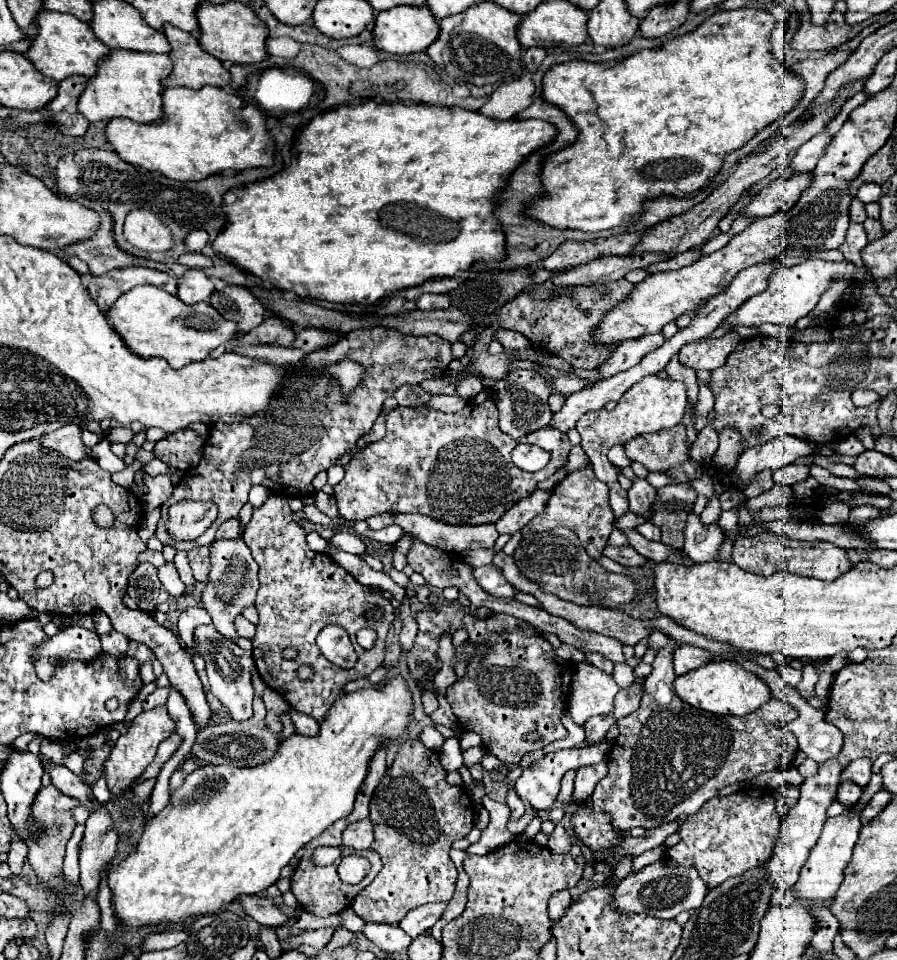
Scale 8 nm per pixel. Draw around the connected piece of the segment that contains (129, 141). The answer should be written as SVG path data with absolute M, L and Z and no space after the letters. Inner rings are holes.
M174 87L166 89L162 99L166 117L160 121L140 125L130 119L112 119L106 123L106 137L126 163L176 181L200 181L226 169L244 171L274 165L276 141L266 129L264 111L254 103L216 87L202 87L198 91Z

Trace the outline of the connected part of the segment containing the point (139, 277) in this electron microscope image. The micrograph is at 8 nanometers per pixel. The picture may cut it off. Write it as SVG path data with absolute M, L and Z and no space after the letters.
M122 267L116 271L108 271L100 277L94 277L88 285L88 291L92 299L98 303L98 307L106 313L120 295L124 295L136 285L154 285L172 295L176 295L178 291L176 277L148 267Z

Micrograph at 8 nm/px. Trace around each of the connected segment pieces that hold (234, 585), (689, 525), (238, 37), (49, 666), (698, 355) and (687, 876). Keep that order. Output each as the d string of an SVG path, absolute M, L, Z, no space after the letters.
M238 537L230 541L214 541L210 545L210 579L206 583L206 591L202 595L202 605L212 617L216 631L224 637L238 637L234 631L234 617L244 611L244 607L252 605L258 591L258 563L254 561L248 545Z
M690 513L684 525L684 553L696 561L706 563L718 557L718 549L724 543L722 529L718 525L704 525L698 515Z
M200 3L198 7L198 21L200 21L200 47L214 55L220 61L228 63L260 63L268 59L266 53L266 39L268 39L268 27L258 15L244 3L224 3L224 5L212 5L212 3Z
M60 627L54 637L48 637L44 643L38 645L34 653L34 667L36 675L42 681L52 679L56 665L68 661L84 661L96 659L100 655L100 637L94 631L84 627Z
M728 331L720 339L704 339L704 341L692 341L684 345L678 353L678 359L682 365L692 367L694 371L700 369L716 369L722 367L730 351L740 343L740 335L736 331Z
M656 861L642 871L624 877L612 893L612 905L618 913L646 913L658 919L674 919L684 909L698 909L708 887L692 867L668 867L664 861Z

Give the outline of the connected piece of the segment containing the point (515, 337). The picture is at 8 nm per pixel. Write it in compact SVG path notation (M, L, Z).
M500 329L500 331L496 331L494 337L496 337L506 349L524 349L524 347L530 345L528 339L524 339L524 335L520 335L520 333L516 333L516 331L504 331L504 329Z

